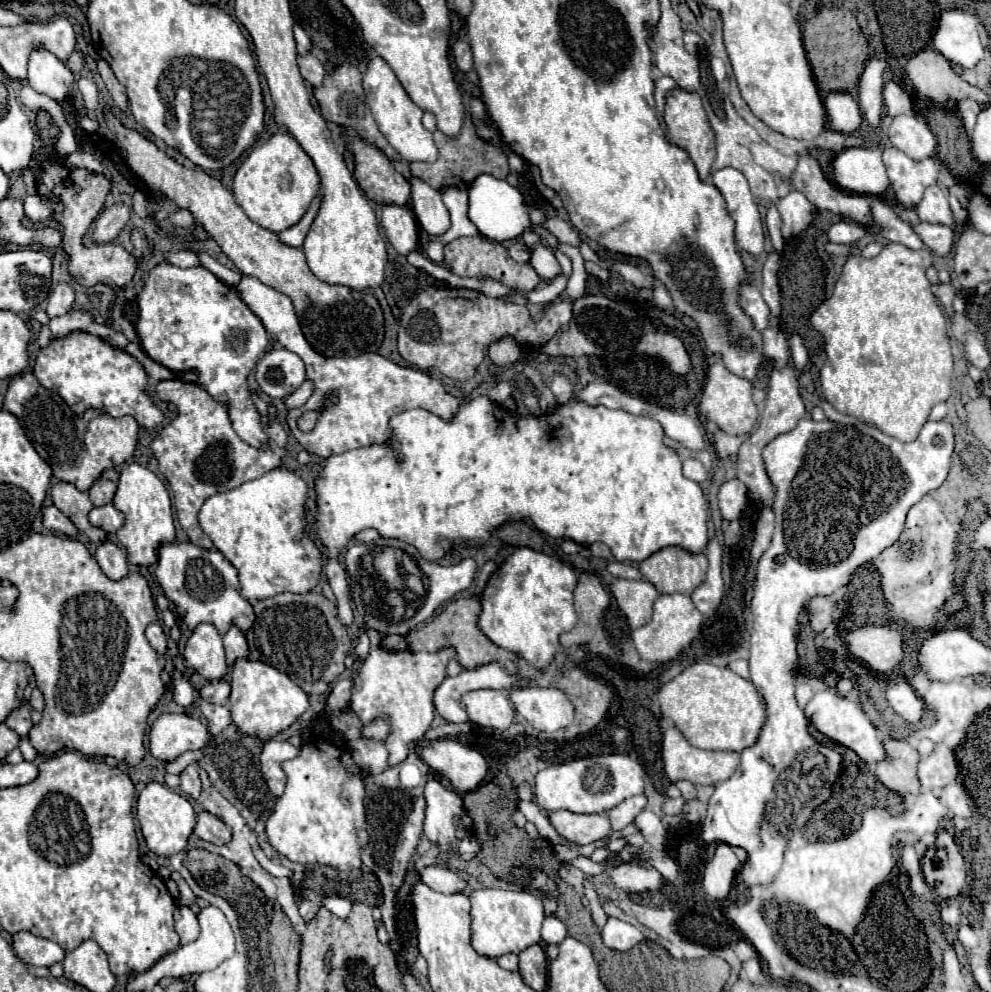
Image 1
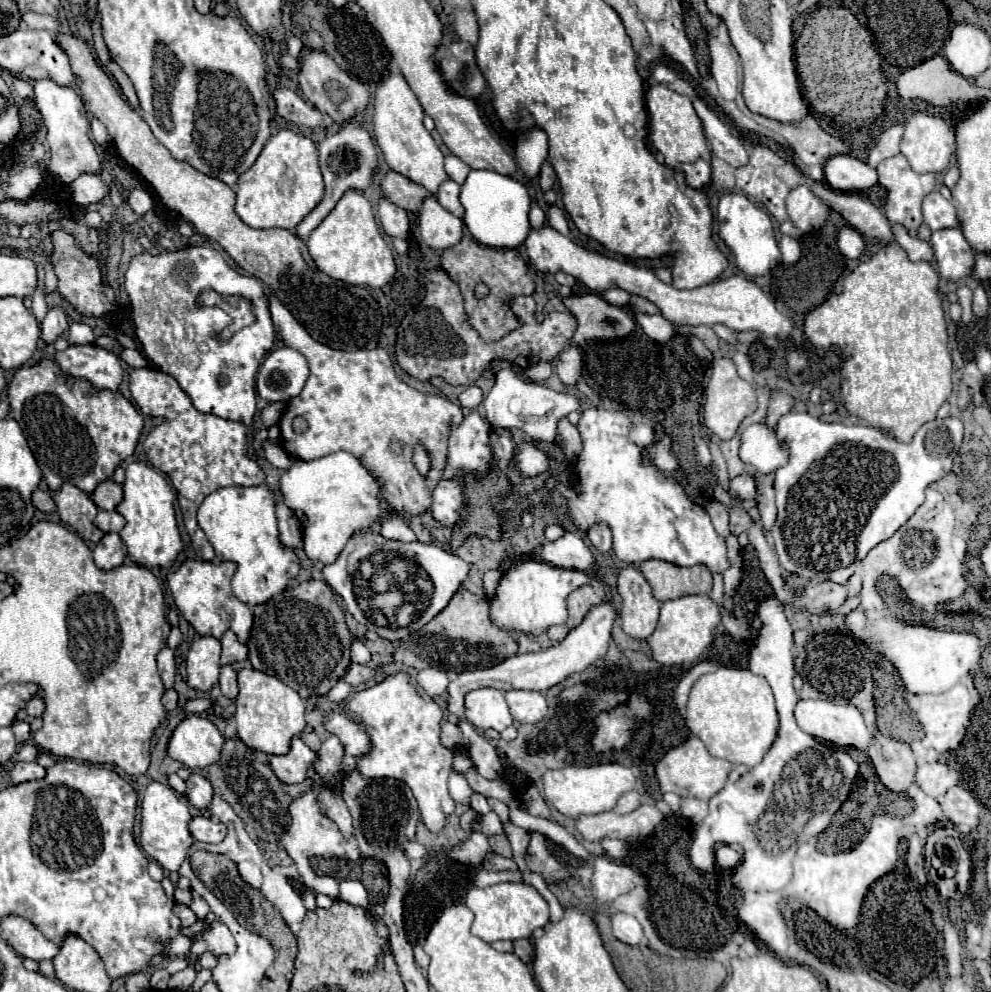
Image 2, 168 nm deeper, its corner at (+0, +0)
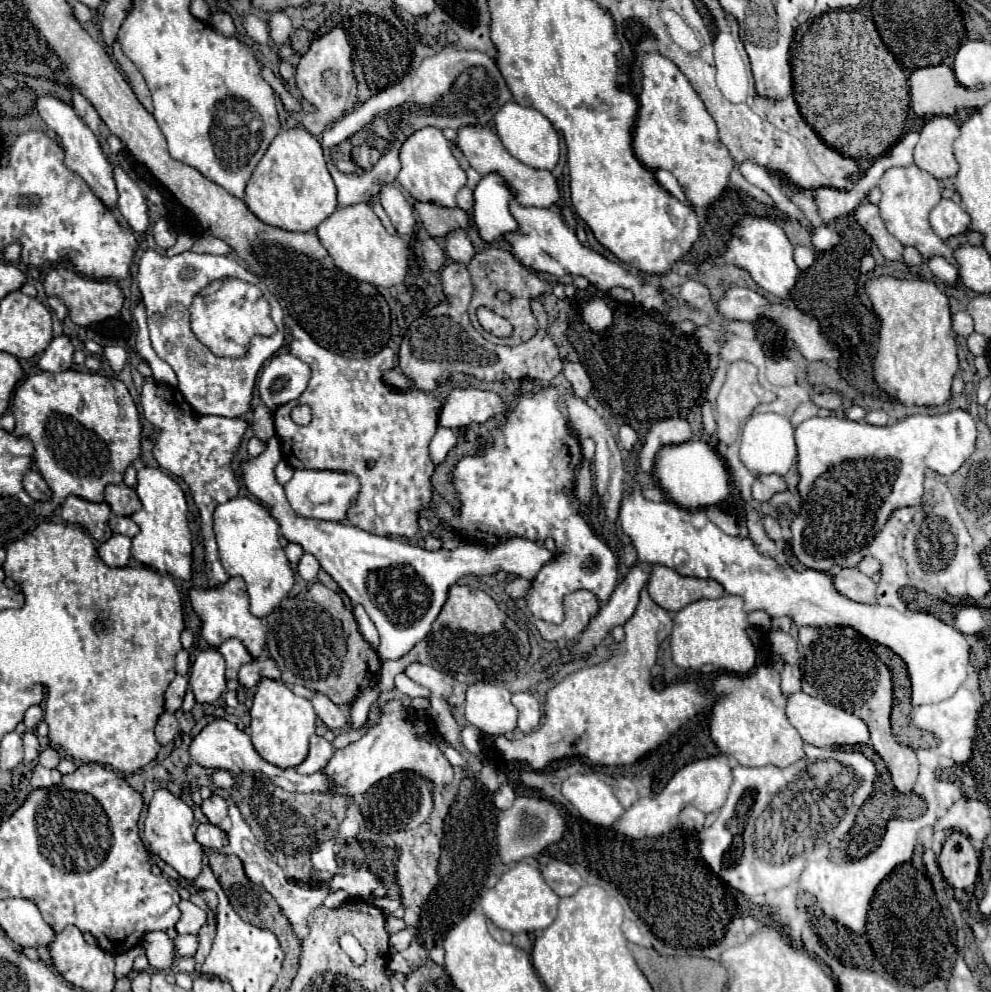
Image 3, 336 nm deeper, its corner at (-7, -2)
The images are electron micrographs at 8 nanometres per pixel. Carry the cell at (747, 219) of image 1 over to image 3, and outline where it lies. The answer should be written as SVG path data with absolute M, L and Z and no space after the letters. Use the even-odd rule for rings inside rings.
M745 214L743 220L737 224L737 228L733 230L733 236L729 240L727 252L721 256L725 264L735 264L743 270L747 270L753 280L765 288L769 294L787 300L801 270L797 268L795 260L793 260L793 246L787 240L785 232L781 230L781 226L769 218L757 218L753 214Z

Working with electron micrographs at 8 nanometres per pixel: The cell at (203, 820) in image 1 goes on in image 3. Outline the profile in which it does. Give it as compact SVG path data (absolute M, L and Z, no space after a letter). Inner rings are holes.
M209 822L197 826L195 840L197 840L203 848L215 848L215 850L227 846L227 842L229 842L227 834L225 834L221 828L217 828L217 826L209 824Z

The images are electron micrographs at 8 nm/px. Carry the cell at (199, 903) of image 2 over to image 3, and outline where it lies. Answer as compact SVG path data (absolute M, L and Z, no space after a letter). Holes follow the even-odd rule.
M177 936L173 944L175 944L175 960L179 960L185 956L195 956L199 942L197 936Z

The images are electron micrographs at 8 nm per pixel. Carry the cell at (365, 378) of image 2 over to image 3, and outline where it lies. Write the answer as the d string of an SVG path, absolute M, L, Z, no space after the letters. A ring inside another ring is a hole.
M295 326L291 330L289 352L309 364L311 380L301 398L287 402L273 412L275 434L281 442L281 454L285 462L297 470L335 470L355 474L361 488L347 512L347 524L377 536L415 536L419 530L417 512L431 506L433 500L429 478L435 470L435 464L429 458L429 440L437 430L437 406L441 406L441 402L429 392L413 388L407 392L399 392L381 380L381 374L393 368L391 348L383 348L371 358L349 360L321 348L303 328ZM297 404L309 404L313 408L313 420L309 422L309 426L297 426L291 420L291 410Z

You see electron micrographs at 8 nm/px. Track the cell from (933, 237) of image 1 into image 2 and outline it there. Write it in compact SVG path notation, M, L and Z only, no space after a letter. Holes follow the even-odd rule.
M944 228L932 232L930 244L934 248L934 256L944 278L960 280L970 274L970 268L974 264L972 248L960 228Z

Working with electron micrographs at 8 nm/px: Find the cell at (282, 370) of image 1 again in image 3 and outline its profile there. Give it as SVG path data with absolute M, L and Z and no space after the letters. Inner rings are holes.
M277 354L265 366L257 380L257 392L271 410L297 400L309 382L309 366L293 354Z

